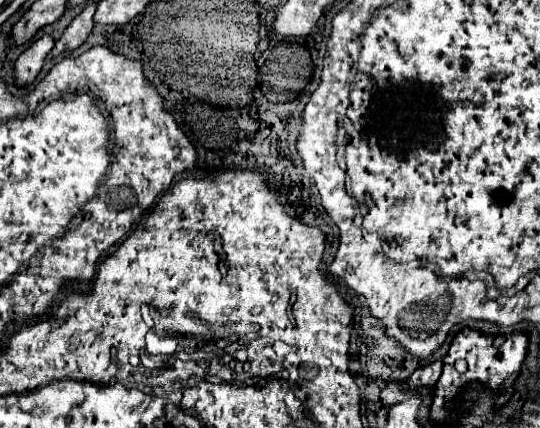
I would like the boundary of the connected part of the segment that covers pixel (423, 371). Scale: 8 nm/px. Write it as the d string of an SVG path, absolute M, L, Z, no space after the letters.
M437 359L433 363L427 363L419 369L415 369L415 373L407 379L411 387L417 387L417 385L435 385L439 375L441 375L441 369L443 369L443 359Z

